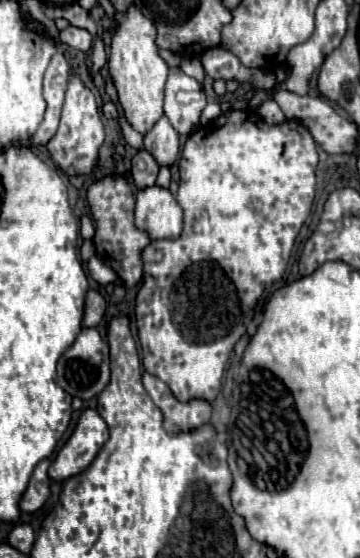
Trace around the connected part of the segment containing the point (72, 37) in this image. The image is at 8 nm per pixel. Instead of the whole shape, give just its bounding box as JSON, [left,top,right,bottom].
[61,26,91,52]

